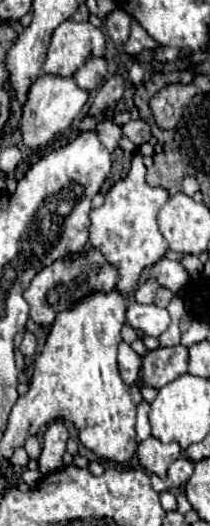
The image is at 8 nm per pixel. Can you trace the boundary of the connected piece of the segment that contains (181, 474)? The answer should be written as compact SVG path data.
M181 455L175 463L169 465L167 475L163 479L155 474L150 476L151 486L157 493L169 491L169 489L177 489L177 487L181 487L181 485L185 485L189 481L191 473L193 473L193 461L189 461L189 459L185 459Z

